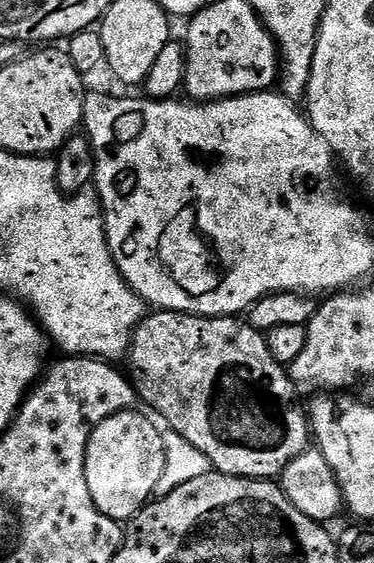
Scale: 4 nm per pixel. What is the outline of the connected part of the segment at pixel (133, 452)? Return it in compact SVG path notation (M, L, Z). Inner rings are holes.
M135 409L118 411L113 417L101 421L101 425L91 432L83 458L89 493L97 509L120 521L129 521L147 506L165 470L165 449L160 428L155 428L137 412Z

